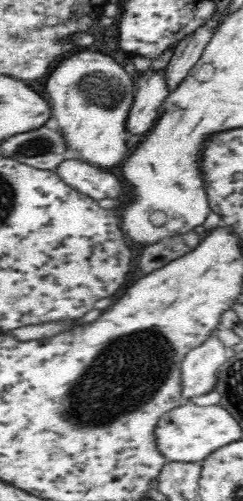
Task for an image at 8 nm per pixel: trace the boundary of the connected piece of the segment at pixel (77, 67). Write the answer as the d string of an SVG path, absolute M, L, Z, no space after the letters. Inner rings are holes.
M79 50L79 54L63 59L61 64L49 74L45 90L51 100L53 118L57 120L59 130L63 132L68 147L81 156L81 161L90 163L99 169L108 169L125 158L128 145L126 123L137 88L135 79L129 77L115 59L98 51Z

